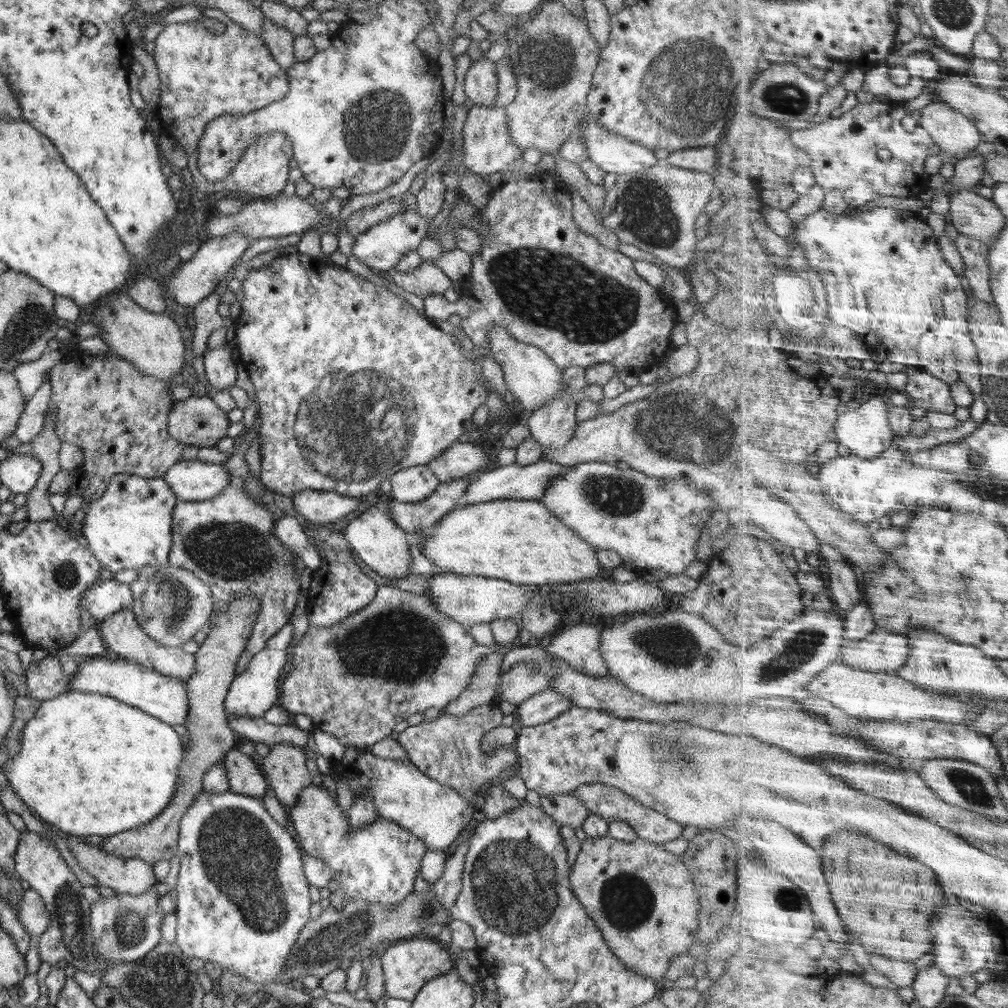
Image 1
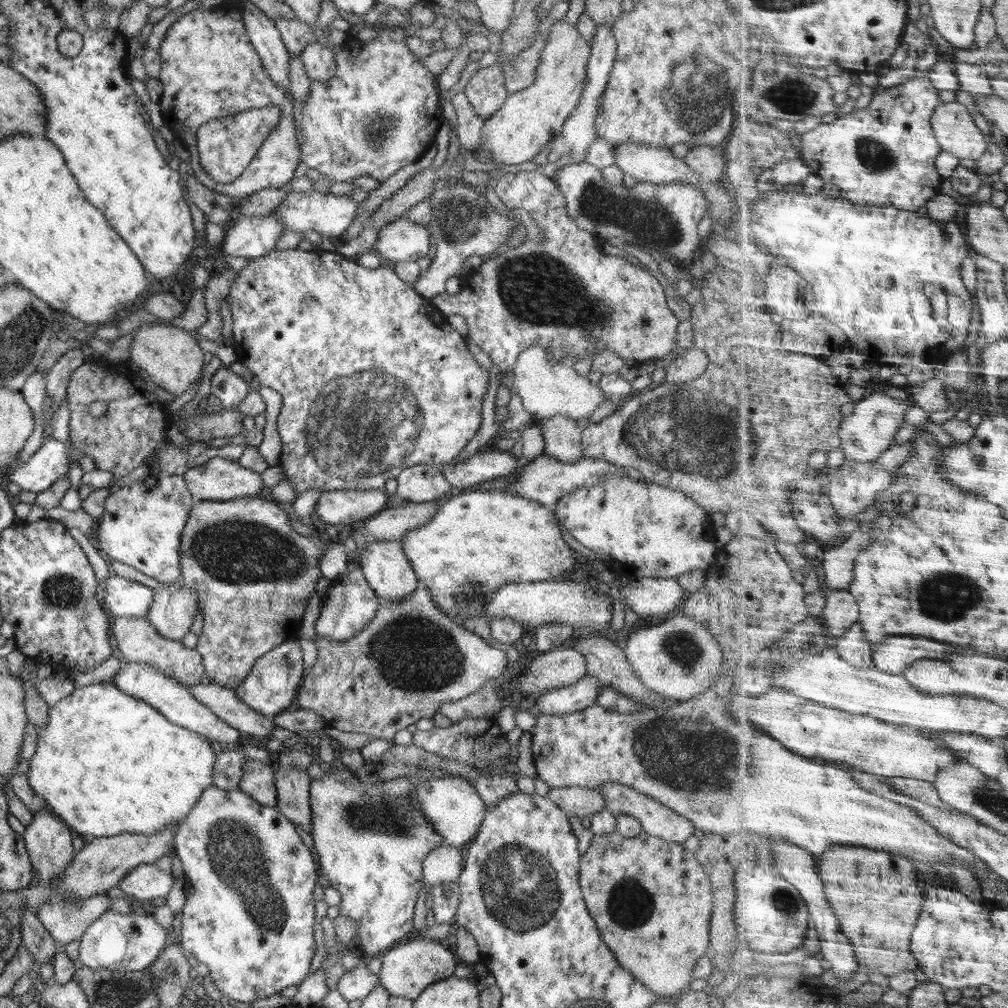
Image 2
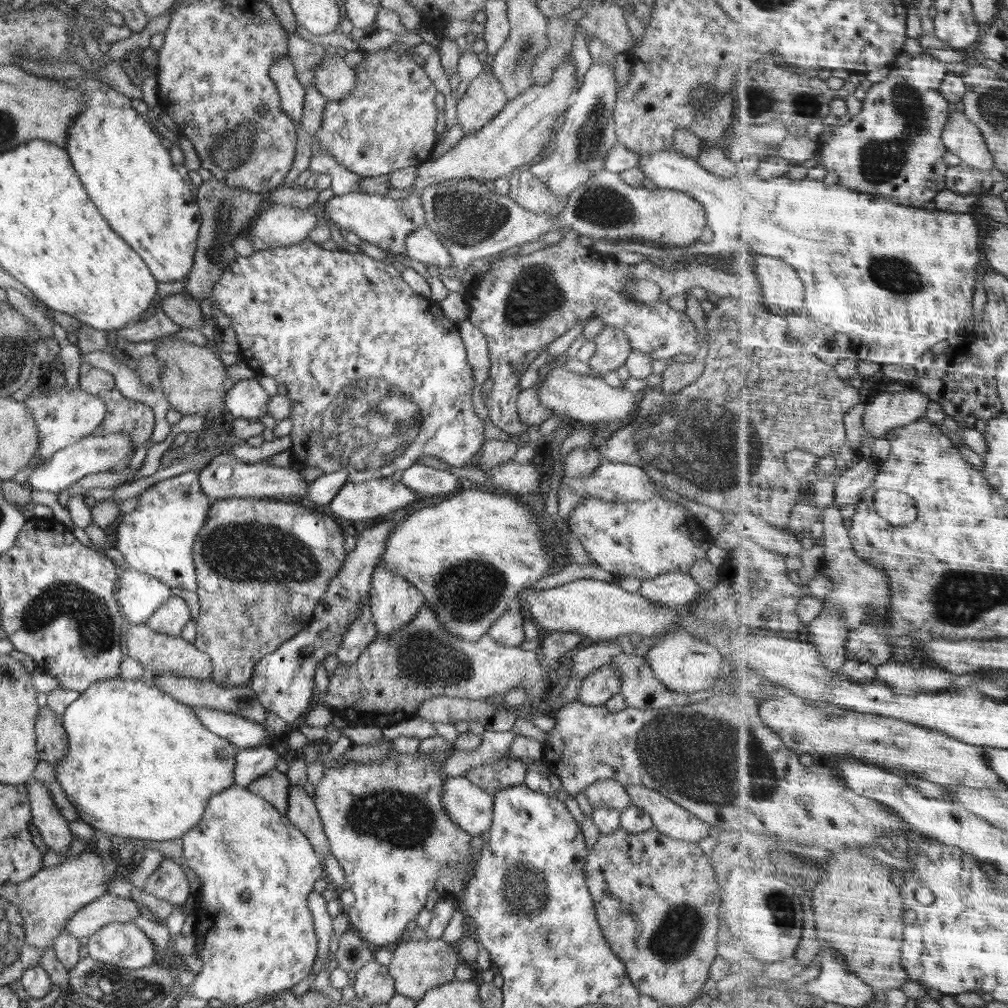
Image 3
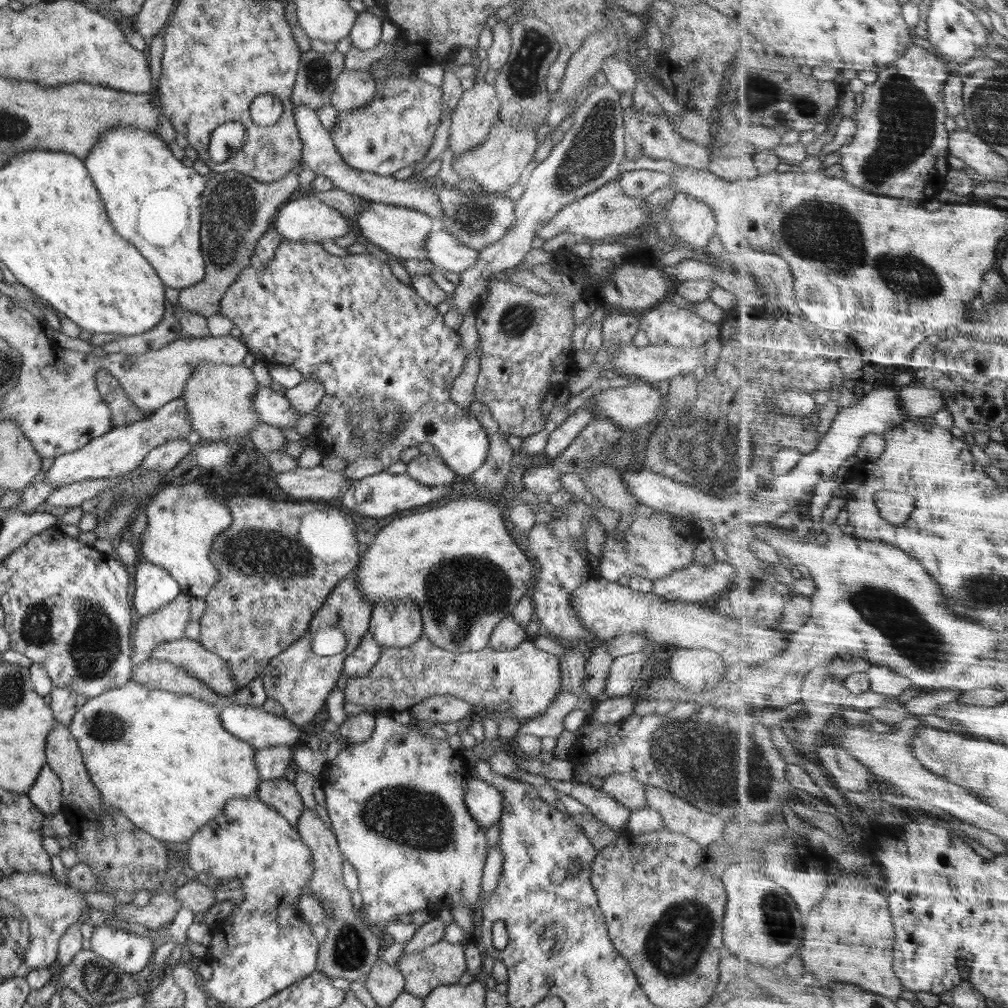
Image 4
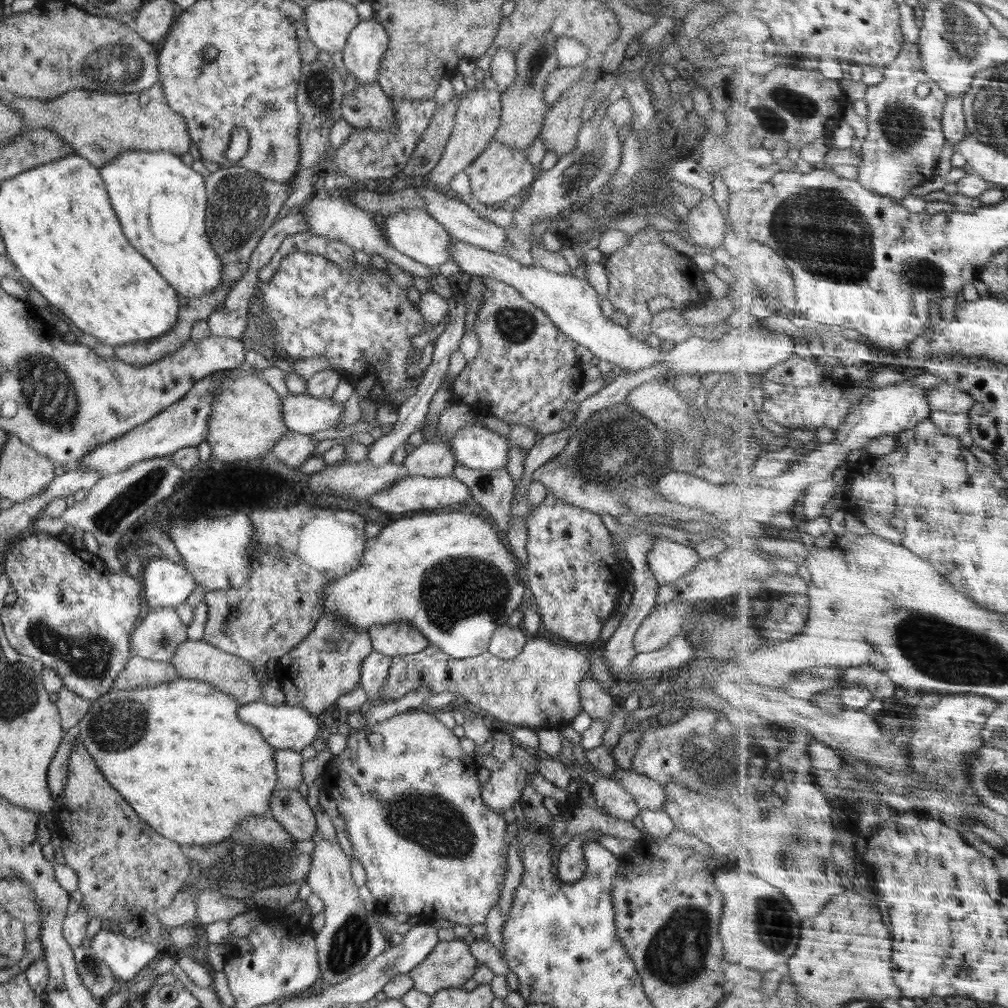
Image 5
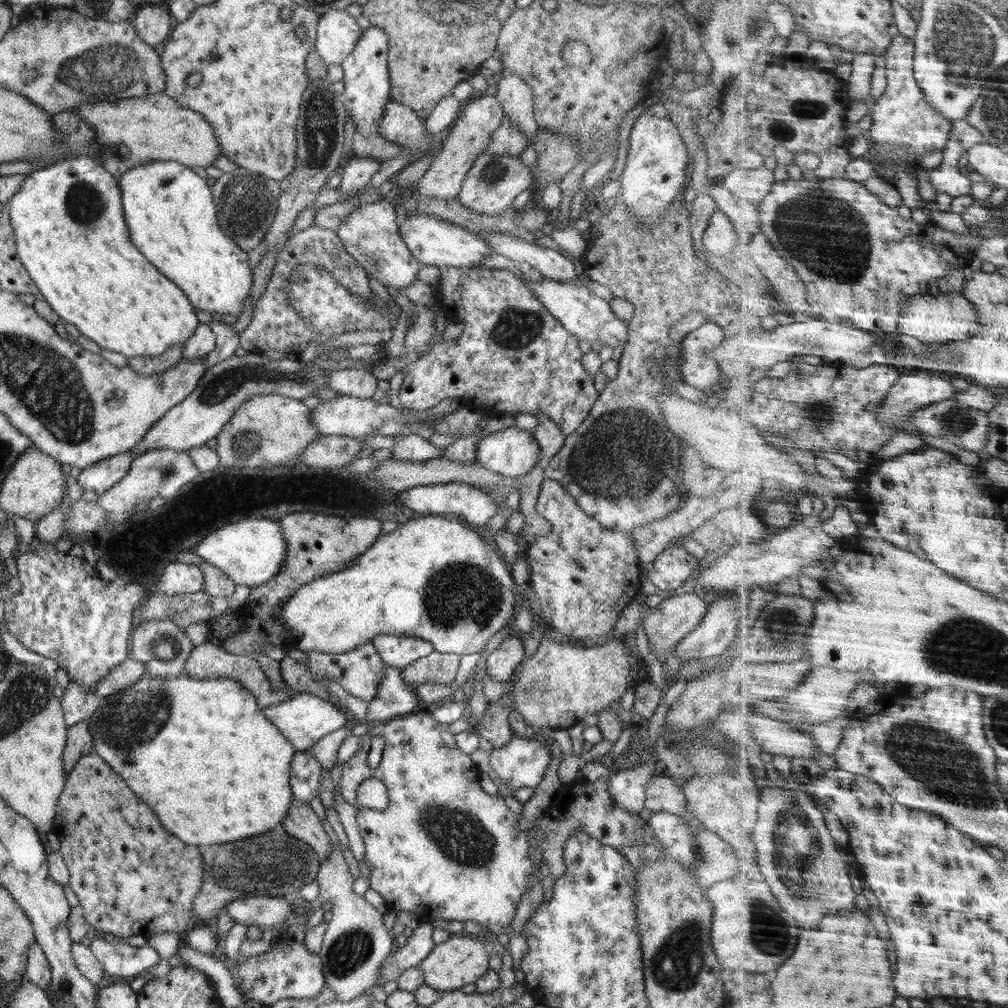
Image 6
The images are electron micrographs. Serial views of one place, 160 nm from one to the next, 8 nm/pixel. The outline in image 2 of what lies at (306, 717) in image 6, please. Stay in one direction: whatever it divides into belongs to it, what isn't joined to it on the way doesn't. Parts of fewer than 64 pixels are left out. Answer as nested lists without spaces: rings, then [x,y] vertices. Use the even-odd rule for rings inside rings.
[[[122,662],[118,674],[112,679],[113,683],[122,692],[143,700],[146,704],[161,712],[166,720],[197,732],[212,742],[219,741],[238,744],[240,738],[239,730],[220,720],[207,706],[196,700],[187,687],[175,678],[161,673],[156,667],[140,663]]]

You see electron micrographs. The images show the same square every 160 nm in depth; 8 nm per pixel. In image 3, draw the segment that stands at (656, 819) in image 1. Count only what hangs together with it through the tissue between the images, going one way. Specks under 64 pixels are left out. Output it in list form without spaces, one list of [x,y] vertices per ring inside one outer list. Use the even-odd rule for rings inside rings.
[[[624,785],[632,805],[644,810],[652,819],[653,828],[665,836],[690,843],[711,836],[715,829],[694,817],[667,796],[643,785]]]

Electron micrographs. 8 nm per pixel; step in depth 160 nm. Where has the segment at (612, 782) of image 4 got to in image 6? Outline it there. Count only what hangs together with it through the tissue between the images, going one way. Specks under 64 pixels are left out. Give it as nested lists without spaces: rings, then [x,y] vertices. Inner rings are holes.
[[[660,773],[652,777],[646,788],[645,808],[650,812],[666,812],[686,818],[688,808],[680,781]]]

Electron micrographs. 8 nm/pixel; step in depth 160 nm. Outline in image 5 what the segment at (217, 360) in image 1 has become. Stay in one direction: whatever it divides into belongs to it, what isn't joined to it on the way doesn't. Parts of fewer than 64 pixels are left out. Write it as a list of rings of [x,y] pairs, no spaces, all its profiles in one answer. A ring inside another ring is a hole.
[[[307,393],[281,398],[283,421],[288,431],[314,435],[320,431],[339,428],[337,422],[344,412],[344,403],[334,403],[331,398],[314,398]]]

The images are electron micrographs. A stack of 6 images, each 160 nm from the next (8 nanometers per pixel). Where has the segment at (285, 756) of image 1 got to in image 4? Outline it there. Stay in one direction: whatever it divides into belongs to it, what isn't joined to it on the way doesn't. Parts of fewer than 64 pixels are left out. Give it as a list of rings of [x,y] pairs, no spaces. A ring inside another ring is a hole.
[[[304,808],[298,825],[295,826],[300,839],[308,846],[313,860],[313,873],[308,884],[314,893],[321,894],[323,900],[330,902],[332,906],[328,918],[328,934],[319,945],[317,961],[322,962],[322,973],[331,979],[345,978],[352,982],[356,979],[363,979],[367,972],[378,960],[384,956],[380,946],[381,934],[374,928],[370,928],[360,911],[356,910],[350,898],[350,891],[344,885],[342,878],[342,866],[345,862],[344,855],[339,850],[335,833],[326,826],[319,816]]]

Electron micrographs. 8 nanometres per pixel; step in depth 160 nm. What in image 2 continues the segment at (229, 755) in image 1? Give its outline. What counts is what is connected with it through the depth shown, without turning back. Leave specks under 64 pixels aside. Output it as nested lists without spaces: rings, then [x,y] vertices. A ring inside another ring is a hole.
[[[250,757],[245,760],[243,770],[242,780],[238,784],[239,790],[262,805],[276,808],[278,802],[274,783],[276,772],[272,769],[271,762],[264,763]]]

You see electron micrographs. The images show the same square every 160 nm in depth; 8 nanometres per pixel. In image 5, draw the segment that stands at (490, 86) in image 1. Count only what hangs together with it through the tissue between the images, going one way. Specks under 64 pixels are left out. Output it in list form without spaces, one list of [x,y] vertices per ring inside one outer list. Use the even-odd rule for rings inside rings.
[[[482,85],[461,96],[449,142],[446,143],[438,164],[428,174],[429,178],[435,182],[433,188],[448,192],[451,178],[456,173],[464,171],[467,166],[470,166],[472,161],[495,138],[500,124],[501,105],[501,94],[499,91],[497,89],[486,89]]]

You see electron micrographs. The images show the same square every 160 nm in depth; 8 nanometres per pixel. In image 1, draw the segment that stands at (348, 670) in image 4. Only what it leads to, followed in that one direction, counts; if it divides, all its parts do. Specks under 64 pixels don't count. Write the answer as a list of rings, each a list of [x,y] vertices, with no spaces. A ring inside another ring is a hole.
[[[315,525],[313,528],[304,527],[304,533],[307,535],[310,544],[315,540],[319,548],[314,546],[320,555],[320,564],[312,573],[312,583],[307,596],[307,618],[312,627],[326,627],[342,622],[347,616],[363,609],[374,598],[377,593],[377,585],[360,569],[354,556],[357,556],[351,544],[344,538],[340,531],[331,531],[324,527]]]

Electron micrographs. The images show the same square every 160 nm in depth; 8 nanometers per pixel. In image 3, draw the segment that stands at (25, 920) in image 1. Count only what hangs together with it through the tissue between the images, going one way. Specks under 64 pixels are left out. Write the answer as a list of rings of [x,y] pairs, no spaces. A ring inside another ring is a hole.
[[[104,893],[94,902],[86,904],[64,924],[63,931],[80,939],[89,937],[106,924],[112,922],[133,922],[138,916],[140,906],[134,899],[120,898]]]

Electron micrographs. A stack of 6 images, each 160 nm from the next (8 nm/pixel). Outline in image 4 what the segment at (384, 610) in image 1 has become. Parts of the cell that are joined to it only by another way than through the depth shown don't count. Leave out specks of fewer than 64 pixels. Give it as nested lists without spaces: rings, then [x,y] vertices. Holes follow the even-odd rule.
[[[422,635],[421,638],[418,639],[414,644],[411,644],[410,646],[404,648],[382,646],[380,647],[380,658],[378,659],[378,662],[372,667],[372,670],[366,676],[358,678],[349,677],[349,679],[347,680],[346,686],[343,688],[345,702],[359,704],[364,708],[375,708],[377,712],[380,712],[382,714],[393,714],[395,712],[406,710],[406,708],[414,706],[414,704],[420,702],[421,700],[438,695],[450,695],[465,700],[466,702],[468,702],[468,704],[474,706],[475,709],[485,707],[494,710],[494,708],[501,702],[508,702],[508,704],[510,704],[510,708],[508,708],[505,713],[510,713],[513,718],[516,718],[516,720],[520,722],[520,724],[522,724],[525,723],[527,720],[530,720],[531,718],[536,718],[537,716],[543,715],[544,712],[547,711],[548,706],[552,704],[552,701],[554,700],[558,690],[561,690],[561,672],[559,656],[552,655],[548,652],[538,649],[534,645],[534,641],[532,640],[532,638],[530,638],[530,642],[528,642],[528,640],[525,640],[524,642],[521,642],[516,648],[513,648],[511,651],[504,652],[494,650],[490,646],[486,646],[482,650],[474,652],[450,652],[449,650],[444,650],[443,648],[436,646],[428,637],[424,635]]]

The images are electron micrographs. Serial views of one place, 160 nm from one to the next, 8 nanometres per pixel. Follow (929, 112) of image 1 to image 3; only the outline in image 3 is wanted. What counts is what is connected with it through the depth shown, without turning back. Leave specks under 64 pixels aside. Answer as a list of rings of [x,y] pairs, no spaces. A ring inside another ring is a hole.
[[[955,111],[946,125],[943,141],[949,150],[973,167],[989,172],[995,167],[995,153],[991,151],[982,129],[967,116],[966,111]]]

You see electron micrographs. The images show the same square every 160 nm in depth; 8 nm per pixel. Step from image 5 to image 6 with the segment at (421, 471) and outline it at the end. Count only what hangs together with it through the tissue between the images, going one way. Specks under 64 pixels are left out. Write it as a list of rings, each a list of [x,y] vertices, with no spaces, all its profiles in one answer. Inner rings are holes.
[[[419,434],[409,436],[395,436],[393,456],[398,460],[412,462],[426,462],[441,457],[441,450],[432,446]]]

